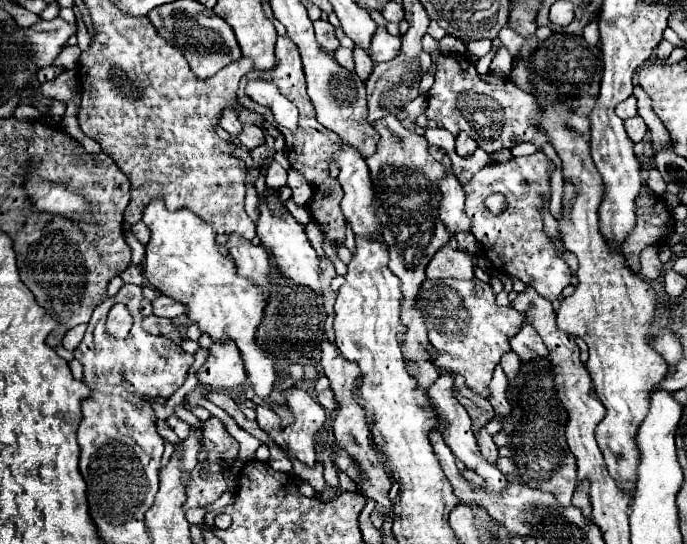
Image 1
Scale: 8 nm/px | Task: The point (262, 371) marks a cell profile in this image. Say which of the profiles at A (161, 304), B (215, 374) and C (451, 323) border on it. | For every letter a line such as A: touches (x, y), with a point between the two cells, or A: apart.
A: touches (176, 301)
B: touches (240, 354)
C: apart

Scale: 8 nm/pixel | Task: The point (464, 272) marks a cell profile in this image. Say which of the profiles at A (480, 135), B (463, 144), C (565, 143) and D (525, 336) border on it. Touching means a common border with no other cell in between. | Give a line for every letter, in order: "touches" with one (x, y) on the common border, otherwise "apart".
A: apart
B: apart
C: apart
D: apart

